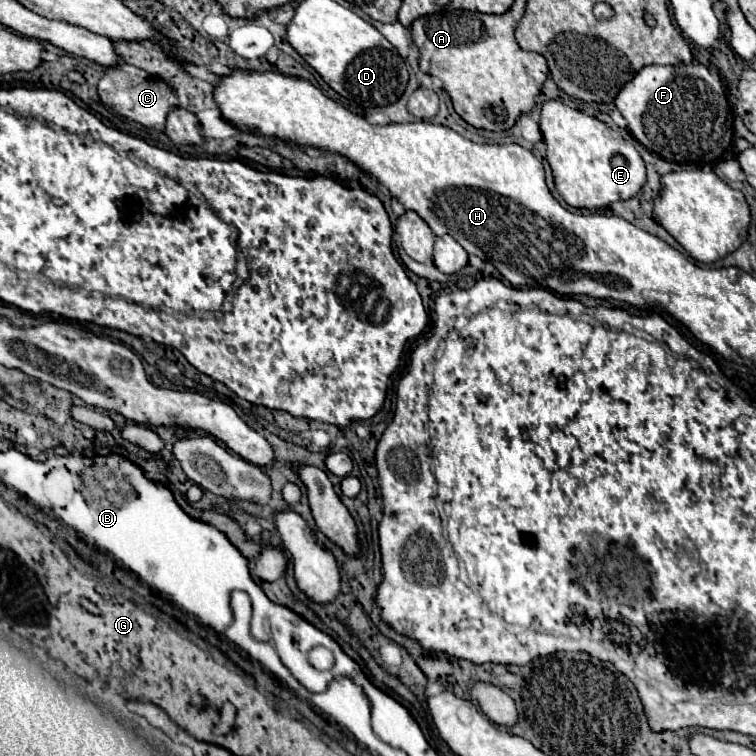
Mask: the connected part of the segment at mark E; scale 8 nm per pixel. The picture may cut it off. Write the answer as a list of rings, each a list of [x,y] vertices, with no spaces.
[[[549,100],[541,106],[539,128],[547,146],[547,160],[553,170],[555,188],[569,206],[607,208],[617,200],[637,196],[637,192],[643,188],[647,176],[639,152],[601,120],[561,102]]]

